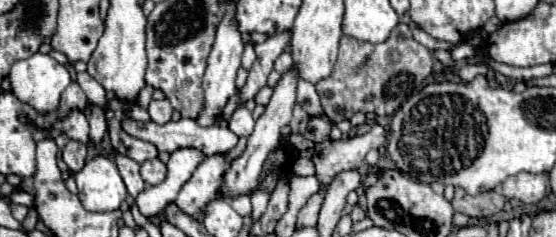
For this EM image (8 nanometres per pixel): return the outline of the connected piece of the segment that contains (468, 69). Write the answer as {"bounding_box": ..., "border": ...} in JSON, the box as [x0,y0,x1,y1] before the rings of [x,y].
{"bounding_box":[458,64,488,82],"border":[[[464,64],[464,66],[458,70],[458,76],[460,76],[464,82],[470,82],[470,80],[474,80],[474,76],[486,74],[486,72],[488,72],[488,66],[486,66],[486,64]]]}

